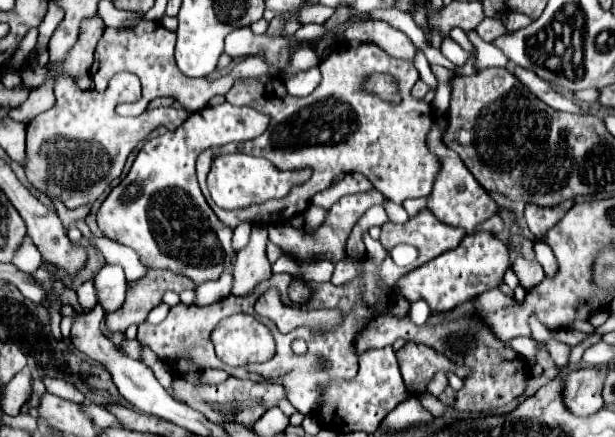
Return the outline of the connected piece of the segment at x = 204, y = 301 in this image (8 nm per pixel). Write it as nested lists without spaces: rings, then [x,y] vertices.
[[[229,267],[217,281],[207,281],[203,287],[197,287],[195,305],[209,305],[209,303],[225,299],[231,293],[231,285],[233,285],[231,277],[233,275],[231,275],[231,267]]]

